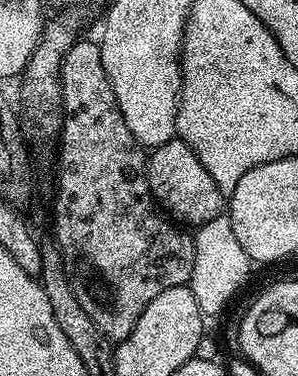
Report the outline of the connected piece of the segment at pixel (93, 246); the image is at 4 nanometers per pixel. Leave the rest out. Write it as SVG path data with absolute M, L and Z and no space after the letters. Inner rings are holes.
M79 41L68 49L62 62L62 105L66 116L62 121L62 134L56 147L58 150L58 188L54 191L54 215L58 220L54 223L54 235L58 238L56 243L62 252L71 289L74 290L81 308L88 313L88 317L95 322L107 338L111 341L121 341L124 337L128 337L128 333L132 333L132 329L136 329L136 321L140 321L140 313L148 309L148 301L152 301L152 297L160 297L164 289L184 287L189 284L196 261L194 237L189 230L183 229L171 216L163 212L158 205L158 200L150 191L150 183L146 179L147 152L142 144L136 141L136 137L132 137L132 129L128 129L128 124L124 122L124 113L120 113L120 105L116 105L116 93L112 93L108 73L104 73L102 49L97 42Z

